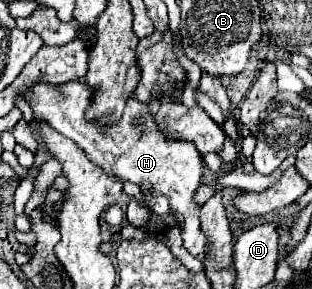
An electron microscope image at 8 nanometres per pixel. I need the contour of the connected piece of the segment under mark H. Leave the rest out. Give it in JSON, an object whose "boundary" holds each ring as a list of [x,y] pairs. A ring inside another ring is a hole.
{"boundary":[[[39,82],[25,94],[25,100],[33,108],[33,116],[37,120],[45,120],[59,134],[71,138],[79,148],[87,152],[93,164],[101,166],[109,176],[121,182],[135,182],[139,186],[151,184],[151,196],[167,196],[171,214],[181,216],[181,236],[183,246],[199,260],[205,260],[207,236],[201,230],[199,212],[201,204],[195,202],[197,190],[203,186],[203,158],[195,146],[195,142],[181,142],[165,138],[153,120],[149,108],[143,108],[133,96],[127,98],[125,112],[117,124],[99,128],[97,124],[85,120],[87,104],[91,102],[91,88],[83,82],[65,82],[61,86]],[[135,116],[143,116],[141,126],[133,126]],[[99,128],[99,130],[97,130]]]}

